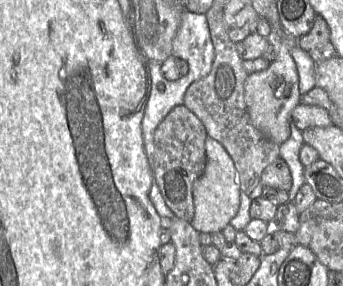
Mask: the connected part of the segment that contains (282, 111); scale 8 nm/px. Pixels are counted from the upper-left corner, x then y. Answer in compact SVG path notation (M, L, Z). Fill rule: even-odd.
M274 31L273 39L278 44L279 51L275 60L263 71L250 73L244 83L244 100L251 123L261 131L268 139L278 145L284 143L291 134L290 120L293 109L300 103L299 78L296 64L291 55L291 48L281 40L276 39Z

